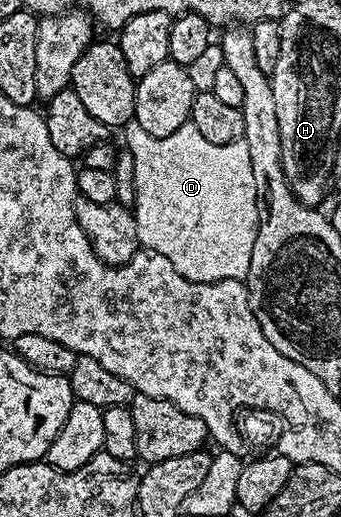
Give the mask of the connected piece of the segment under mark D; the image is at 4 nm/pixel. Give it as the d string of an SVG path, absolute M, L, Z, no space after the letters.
M131 120L125 126L125 133L127 133L125 148L131 152L133 163L136 164L136 201L133 212L140 246L157 251L157 255L165 255L165 259L169 259L169 263L173 263L175 270L187 281L197 283L213 283L221 279L243 281L249 271L249 259L253 259L253 239L257 239L257 227L259 226L259 200L257 199L257 187L253 187L253 166L249 163L249 147L245 147L243 140L226 143L225 146L209 143L209 139L202 137L201 131L197 131L190 123L173 131L173 135L154 137L149 135L149 131L145 131L138 123Z

